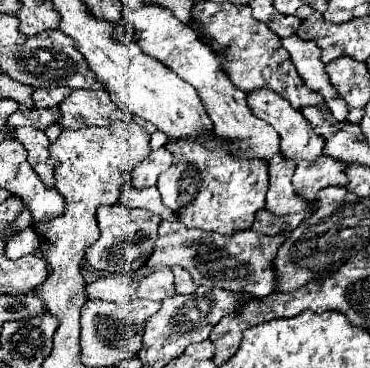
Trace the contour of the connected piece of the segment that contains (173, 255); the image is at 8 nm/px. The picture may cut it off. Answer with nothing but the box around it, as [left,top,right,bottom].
[136,221,286,299]

